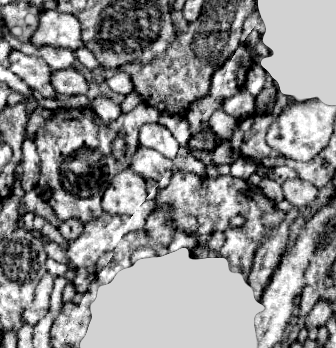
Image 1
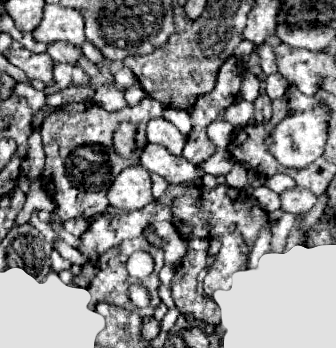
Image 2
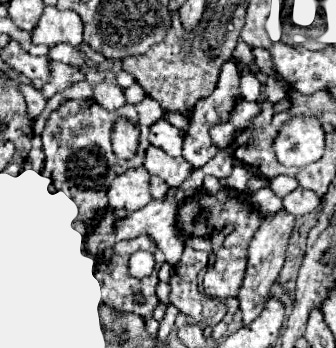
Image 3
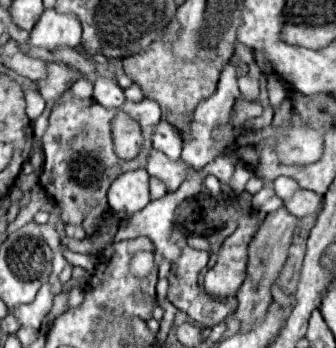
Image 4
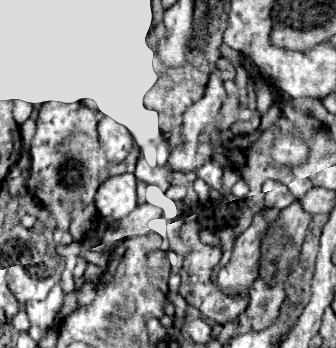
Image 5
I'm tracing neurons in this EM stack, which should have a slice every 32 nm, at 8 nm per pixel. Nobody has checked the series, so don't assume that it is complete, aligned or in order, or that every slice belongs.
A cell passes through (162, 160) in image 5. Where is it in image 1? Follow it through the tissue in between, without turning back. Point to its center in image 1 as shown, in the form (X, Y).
(152, 136)

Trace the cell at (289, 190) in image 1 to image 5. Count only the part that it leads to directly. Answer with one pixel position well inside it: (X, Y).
(321, 201)

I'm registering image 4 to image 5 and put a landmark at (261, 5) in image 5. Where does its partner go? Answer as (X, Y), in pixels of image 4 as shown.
(274, 2)

